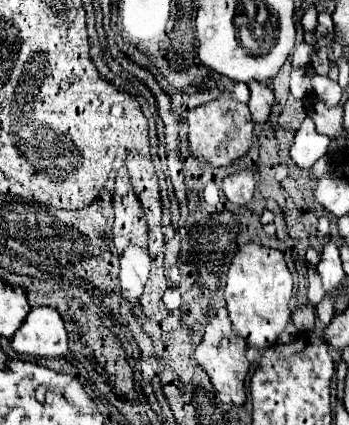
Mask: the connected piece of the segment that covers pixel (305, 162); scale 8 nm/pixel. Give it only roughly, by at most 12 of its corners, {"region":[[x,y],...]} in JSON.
{"region":[[306,116],[294,136],[290,156],[312,168],[326,154],[330,138],[320,136]]}

